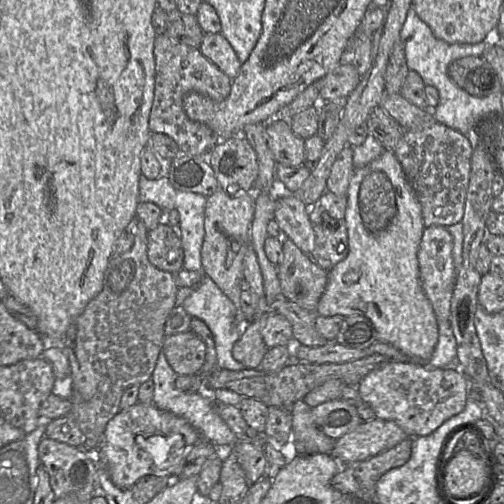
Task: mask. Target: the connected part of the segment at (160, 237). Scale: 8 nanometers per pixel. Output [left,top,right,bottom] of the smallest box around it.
[147,222,184,274]

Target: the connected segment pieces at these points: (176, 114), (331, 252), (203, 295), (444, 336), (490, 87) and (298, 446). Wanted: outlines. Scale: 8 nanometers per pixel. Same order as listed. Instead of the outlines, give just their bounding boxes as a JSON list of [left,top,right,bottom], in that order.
[[149,33,232,157],[311,222,349,271],[182,275,248,371],[424,320,460,371],[447,56,502,97],[290,400,335,455]]

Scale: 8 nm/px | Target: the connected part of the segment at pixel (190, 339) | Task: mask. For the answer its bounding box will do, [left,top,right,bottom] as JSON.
[162,331,206,376]

